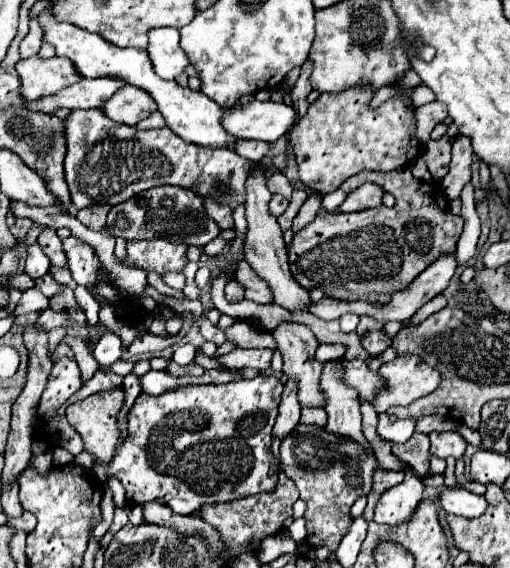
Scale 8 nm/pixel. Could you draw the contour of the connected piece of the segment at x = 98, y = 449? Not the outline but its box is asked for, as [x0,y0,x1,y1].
[66,389,124,463]

